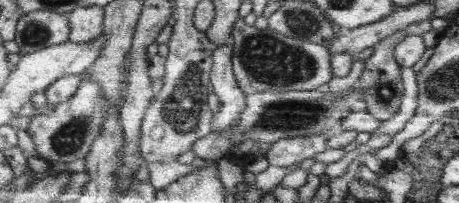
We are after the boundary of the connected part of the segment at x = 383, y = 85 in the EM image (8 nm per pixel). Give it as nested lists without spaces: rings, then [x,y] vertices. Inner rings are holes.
[[[404,30],[388,35],[384,40],[373,46],[372,55],[364,61],[363,72],[354,86],[354,90],[361,93],[361,100],[366,103],[367,114],[376,120],[388,120],[395,116],[400,109],[404,95],[404,83],[401,78],[401,67],[397,64],[394,49],[406,37]]]

